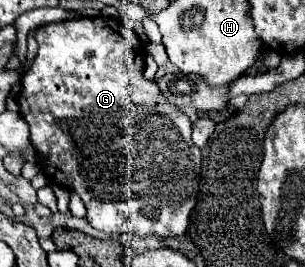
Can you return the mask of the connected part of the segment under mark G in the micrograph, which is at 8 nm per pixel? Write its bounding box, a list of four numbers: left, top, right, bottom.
[16,17,202,237]

